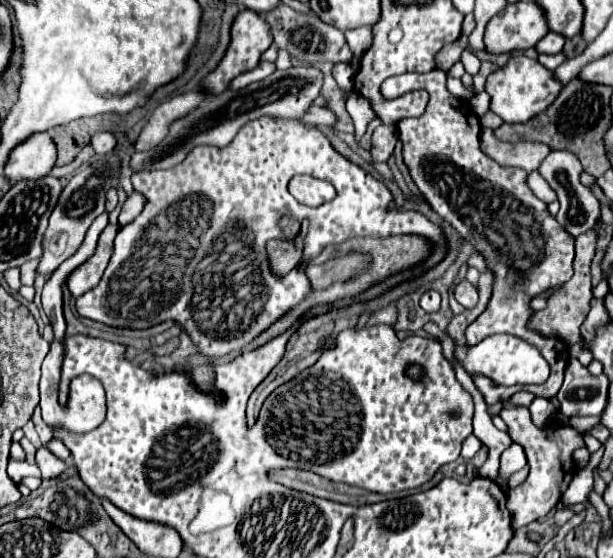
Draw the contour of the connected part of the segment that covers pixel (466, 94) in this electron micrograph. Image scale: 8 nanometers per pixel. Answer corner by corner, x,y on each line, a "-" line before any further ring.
453,77
447,79
447,89
449,89
455,97
459,97
459,99
471,99
471,97
475,95
473,87
467,87
461,79
453,79

